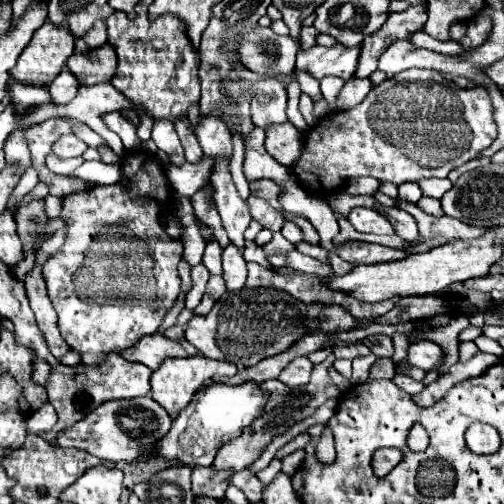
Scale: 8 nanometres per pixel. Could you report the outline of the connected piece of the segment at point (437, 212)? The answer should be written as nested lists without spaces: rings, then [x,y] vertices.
[[[421,197],[421,199],[417,201],[417,205],[419,205],[419,209],[423,209],[425,213],[431,213],[433,217],[441,217],[441,215],[443,215],[441,203],[439,203],[439,201],[435,201],[435,199],[429,199],[429,197]]]

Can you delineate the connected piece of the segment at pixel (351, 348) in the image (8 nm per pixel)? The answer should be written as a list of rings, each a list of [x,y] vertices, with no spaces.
[[[349,343],[349,345],[337,345],[333,349],[333,353],[335,353],[337,359],[355,359],[355,357],[361,357],[361,355],[369,355],[371,351],[363,343]]]

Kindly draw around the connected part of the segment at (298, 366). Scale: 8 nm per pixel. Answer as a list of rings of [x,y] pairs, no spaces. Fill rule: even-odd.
[[[297,357],[295,361],[291,361],[291,365],[287,365],[281,373],[279,373],[279,381],[285,383],[287,387],[299,387],[299,385],[305,385],[311,377],[311,361],[307,357]]]

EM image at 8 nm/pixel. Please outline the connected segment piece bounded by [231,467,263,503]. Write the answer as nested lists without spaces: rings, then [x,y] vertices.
[[[248,467],[239,471],[239,473],[235,473],[233,479],[231,479],[231,483],[237,485],[245,493],[245,497],[249,499],[249,503],[261,501],[261,497],[263,497],[263,485],[261,485],[261,481],[257,479],[257,476],[249,471]]]

